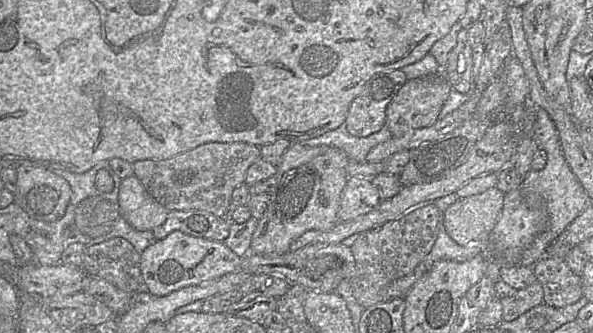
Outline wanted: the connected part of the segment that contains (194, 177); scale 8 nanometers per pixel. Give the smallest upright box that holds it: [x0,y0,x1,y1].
[133,143,261,223]

